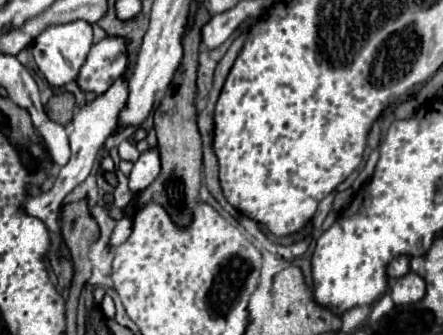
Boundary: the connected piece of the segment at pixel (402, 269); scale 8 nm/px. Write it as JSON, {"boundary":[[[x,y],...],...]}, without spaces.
{"boundary":[[[398,256],[398,258],[394,258],[394,260],[388,264],[388,270],[386,270],[386,274],[388,274],[390,280],[402,278],[402,276],[408,274],[408,272],[410,272],[410,258],[408,258],[408,256]]]}

